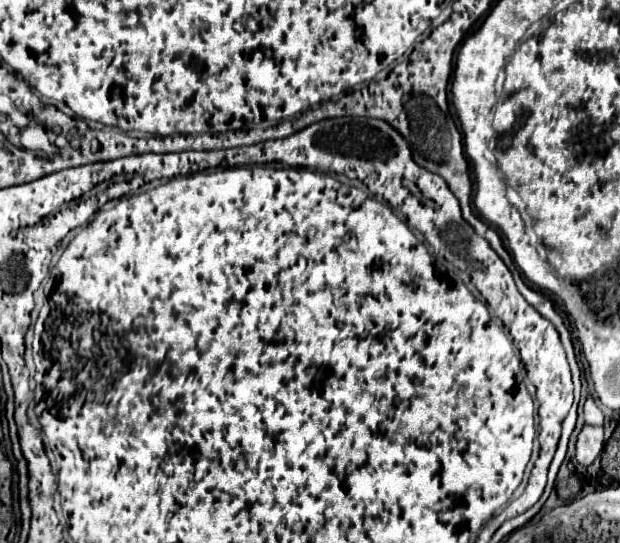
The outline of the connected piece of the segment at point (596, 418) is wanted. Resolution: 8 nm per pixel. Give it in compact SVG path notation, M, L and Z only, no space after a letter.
M587 397L585 407L583 407L583 415L585 415L585 423L589 423L589 425L603 425L603 413L595 405L593 397Z

